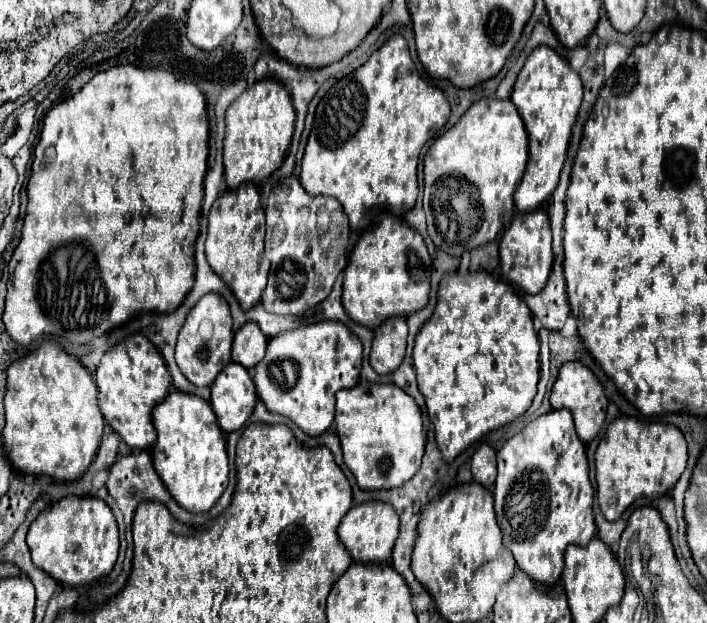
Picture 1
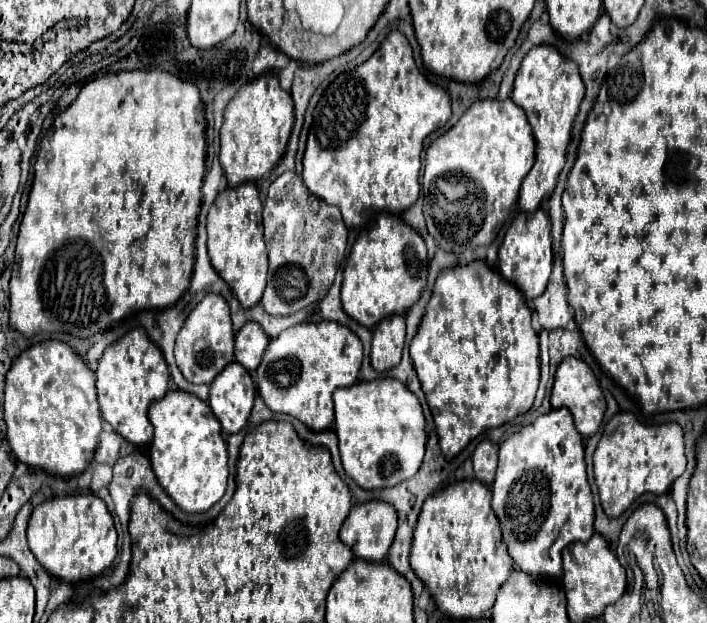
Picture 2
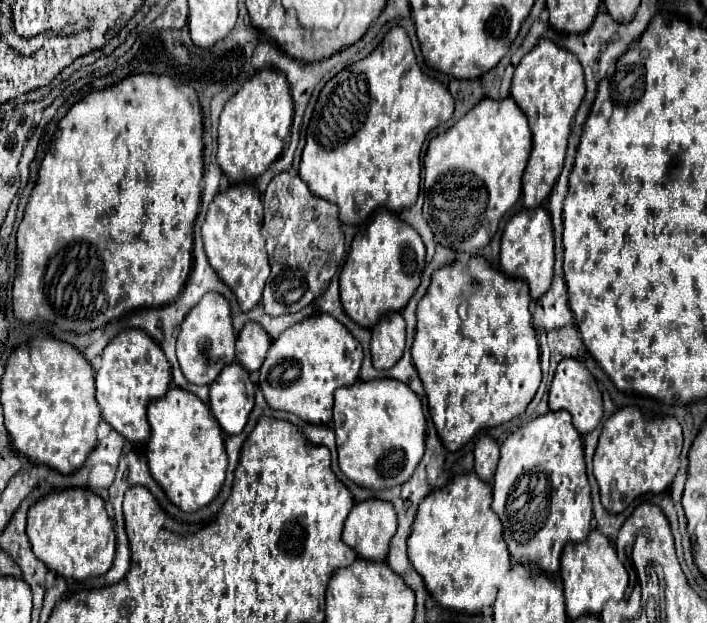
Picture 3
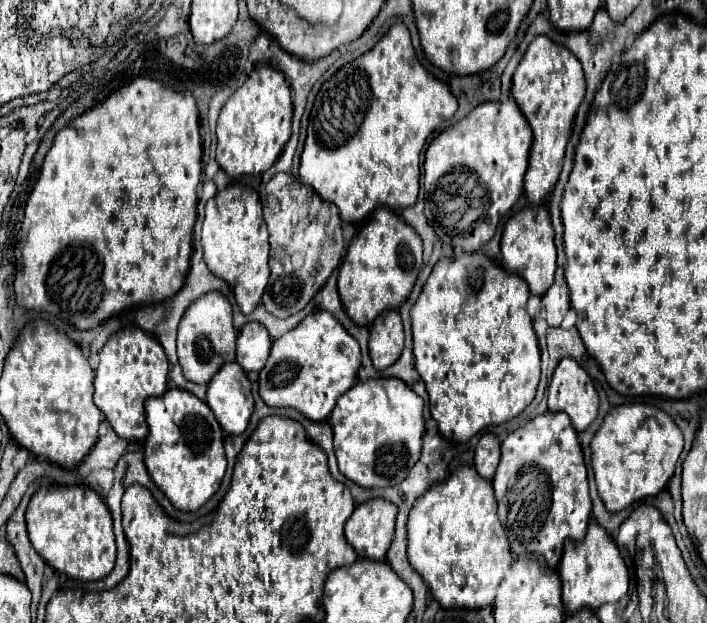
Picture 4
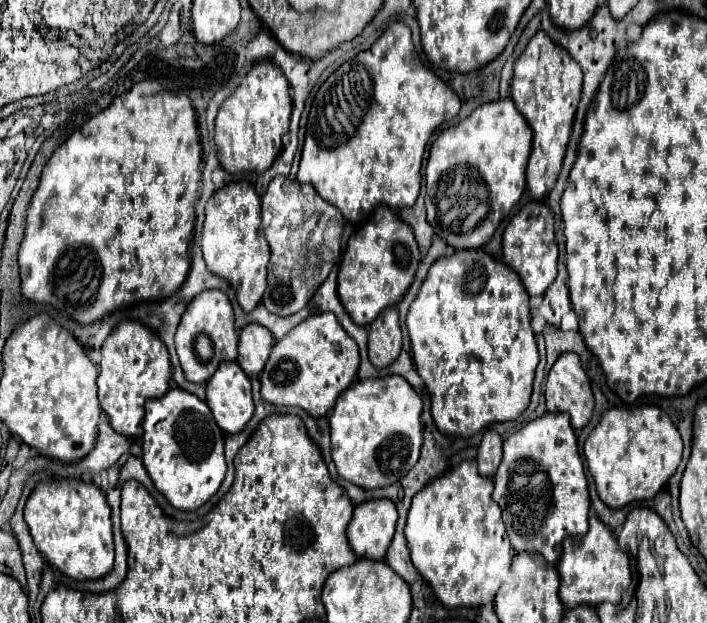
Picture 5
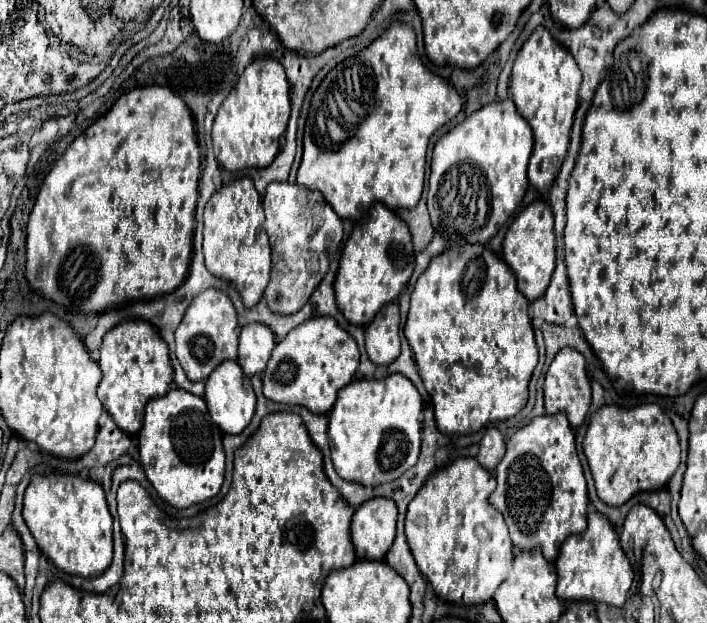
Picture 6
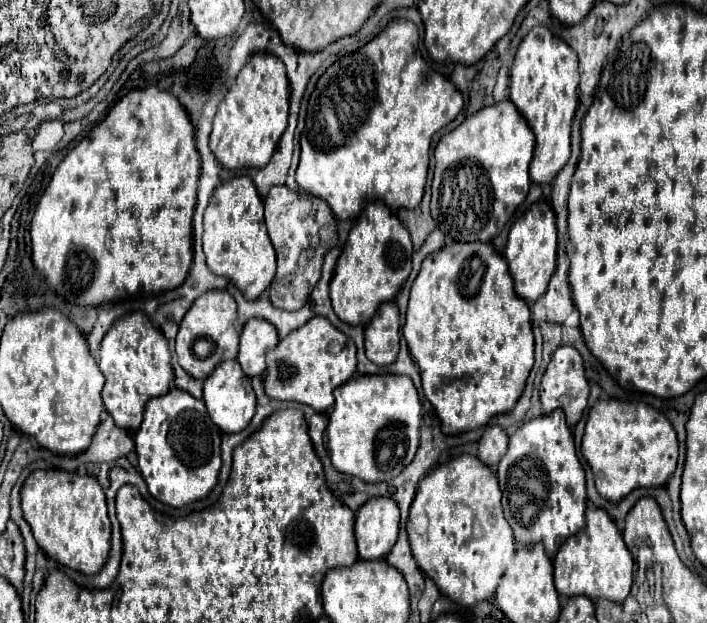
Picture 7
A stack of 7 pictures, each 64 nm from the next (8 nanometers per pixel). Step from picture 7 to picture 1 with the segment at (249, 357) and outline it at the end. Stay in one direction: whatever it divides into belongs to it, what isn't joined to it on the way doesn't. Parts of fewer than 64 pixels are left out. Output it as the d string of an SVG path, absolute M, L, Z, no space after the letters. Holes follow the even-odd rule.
M248 322L234 334L232 360L242 364L244 368L254 368L264 358L266 344L268 344L268 338L260 330L260 326L254 322Z

